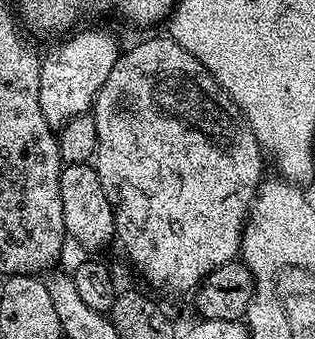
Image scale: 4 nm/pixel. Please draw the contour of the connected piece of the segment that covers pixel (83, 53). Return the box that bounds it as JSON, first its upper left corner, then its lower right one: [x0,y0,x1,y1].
[41,28,121,130]

